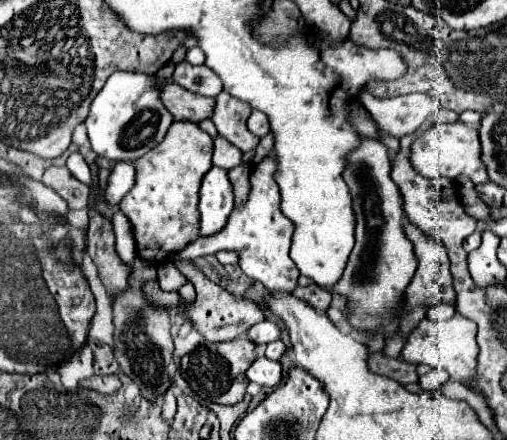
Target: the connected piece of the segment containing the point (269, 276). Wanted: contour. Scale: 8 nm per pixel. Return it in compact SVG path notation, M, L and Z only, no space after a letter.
M273 153L265 155L261 163L251 167L249 175L249 197L243 205L237 205L225 223L221 233L213 233L213 237L201 237L181 253L173 255L173 261L181 259L197 259L205 255L213 255L215 251L227 249L235 251L239 257L239 267L243 273L255 281L261 281L267 289L273 291L293 291L298 285L300 272L289 257L291 239L293 239L293 221L289 221L281 213L281 195L277 183L273 181L273 173L277 171L277 161L273 161Z

